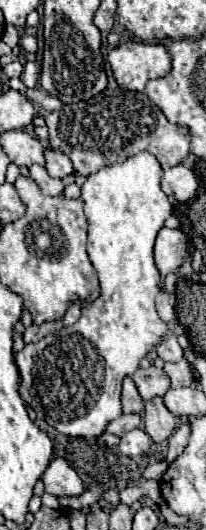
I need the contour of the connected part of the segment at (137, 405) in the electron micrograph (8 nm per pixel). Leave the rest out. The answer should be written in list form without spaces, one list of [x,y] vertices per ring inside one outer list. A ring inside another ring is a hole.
[[[124,378],[124,388],[122,388],[122,406],[124,406],[124,412],[126,414],[132,414],[132,412],[142,412],[144,410],[144,400],[140,398],[138,390],[136,390],[136,384],[132,378]]]

